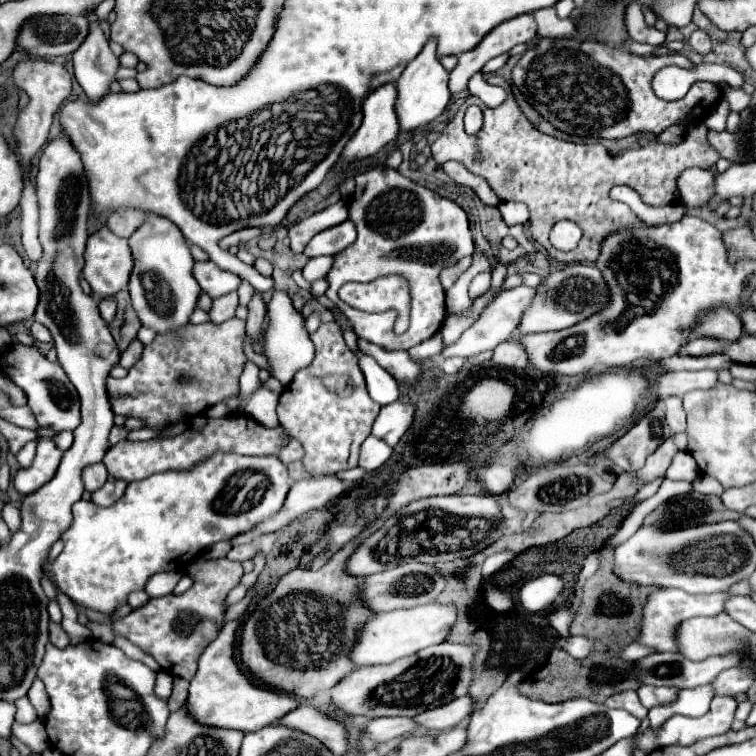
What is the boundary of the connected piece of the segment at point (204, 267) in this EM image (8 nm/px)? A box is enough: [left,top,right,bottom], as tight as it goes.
[192,261,240,299]

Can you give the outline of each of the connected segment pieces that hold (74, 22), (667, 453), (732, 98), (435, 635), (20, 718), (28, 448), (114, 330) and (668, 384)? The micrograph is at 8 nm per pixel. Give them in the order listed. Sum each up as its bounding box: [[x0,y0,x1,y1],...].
[[16,15,88,59],[636,437,678,483],[724,87,752,113],[350,603,456,665],[16,697,36,723],[16,441,36,467],[108,289,142,351],[658,371,718,397]]

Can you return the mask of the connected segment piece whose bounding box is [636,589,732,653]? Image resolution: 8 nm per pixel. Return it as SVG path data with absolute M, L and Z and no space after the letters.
M660 589L654 591L646 605L644 605L644 619L642 619L642 635L636 639L642 645L656 647L658 651L678 651L676 645L676 629L680 627L680 621L686 621L696 615L716 615L724 611L724 603L732 597L730 593L714 593L714 595L690 595L680 589Z

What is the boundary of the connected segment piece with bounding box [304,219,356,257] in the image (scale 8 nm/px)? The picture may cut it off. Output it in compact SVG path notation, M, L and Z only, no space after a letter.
M348 219L340 225L334 225L330 229L320 231L318 235L314 235L310 239L310 243L304 249L306 257L320 257L320 255L332 255L338 253L342 249L346 249L348 245L352 245L356 239L356 227L354 223Z

